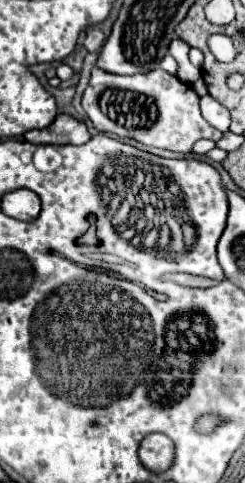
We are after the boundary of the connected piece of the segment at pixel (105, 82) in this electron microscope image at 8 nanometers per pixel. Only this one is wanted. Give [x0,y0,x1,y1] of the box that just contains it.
[82,68,222,158]

